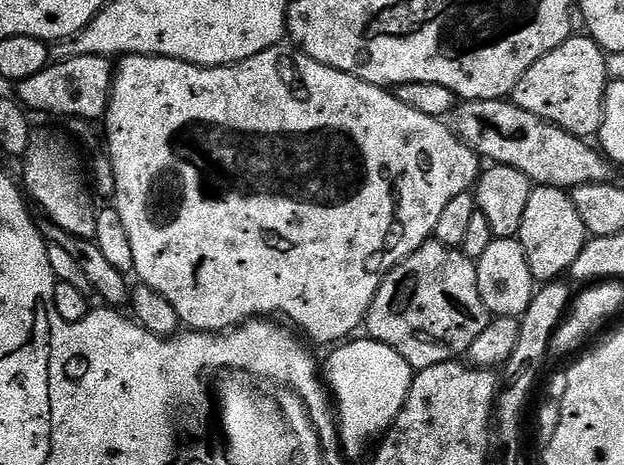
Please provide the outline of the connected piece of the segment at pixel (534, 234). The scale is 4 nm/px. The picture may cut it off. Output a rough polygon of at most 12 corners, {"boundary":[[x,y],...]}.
{"boundary":[[567,189],[530,193],[516,238],[532,278],[569,273],[588,233]]}

